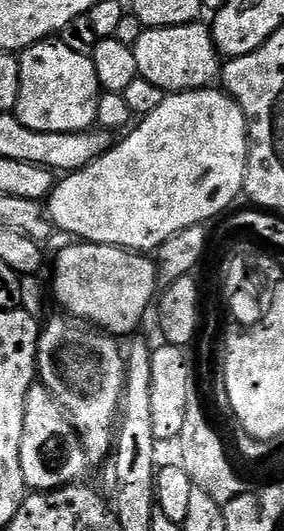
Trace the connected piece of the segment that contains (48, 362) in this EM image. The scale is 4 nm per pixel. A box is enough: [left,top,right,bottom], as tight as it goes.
[36,316,125,459]

